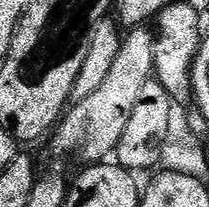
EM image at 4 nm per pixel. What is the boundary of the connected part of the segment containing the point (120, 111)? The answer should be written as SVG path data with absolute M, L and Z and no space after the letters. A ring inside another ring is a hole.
M140 25L126 32L120 45L120 53L97 93L92 93L85 101L74 104L60 118L54 128L55 151L59 155L76 155L90 165L106 160L119 143L121 133L125 133L125 125L129 125L129 117L141 97L141 89L155 75L154 45L156 32L146 31Z

